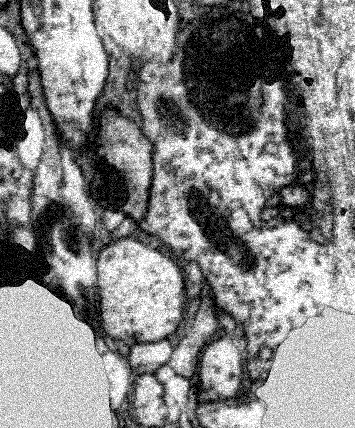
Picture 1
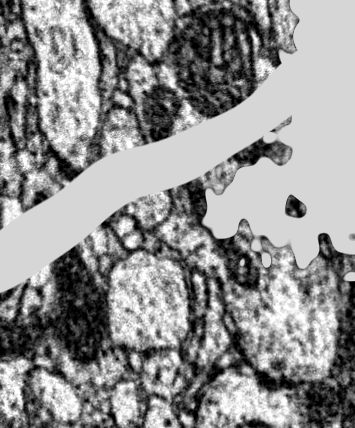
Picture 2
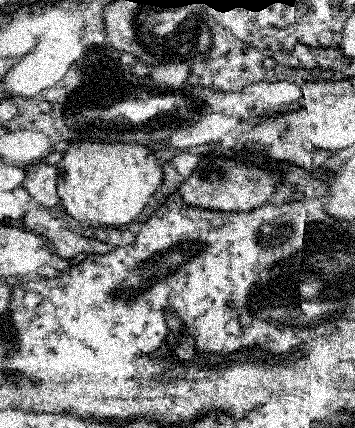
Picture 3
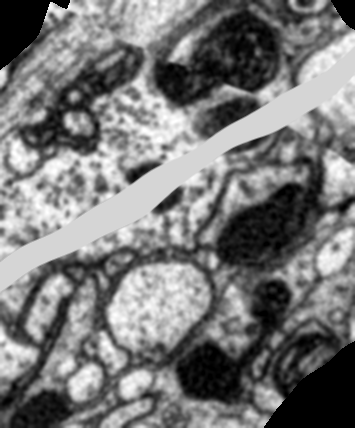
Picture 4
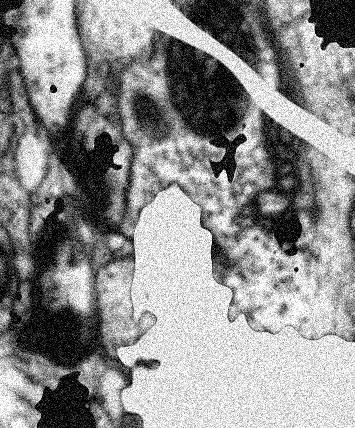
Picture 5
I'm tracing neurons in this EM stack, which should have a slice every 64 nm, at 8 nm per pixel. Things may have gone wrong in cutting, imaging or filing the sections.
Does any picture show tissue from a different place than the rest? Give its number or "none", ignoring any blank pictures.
none

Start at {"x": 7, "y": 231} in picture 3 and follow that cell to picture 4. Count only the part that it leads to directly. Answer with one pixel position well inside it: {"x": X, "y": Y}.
{"x": 52, "y": 291}

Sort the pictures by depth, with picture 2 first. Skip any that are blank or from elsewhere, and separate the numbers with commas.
2, 3, 1, 5, 4

